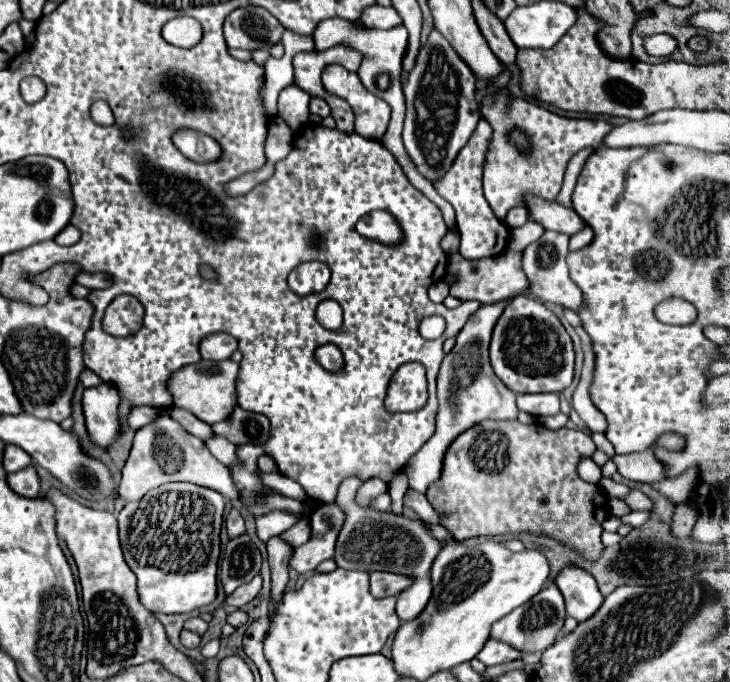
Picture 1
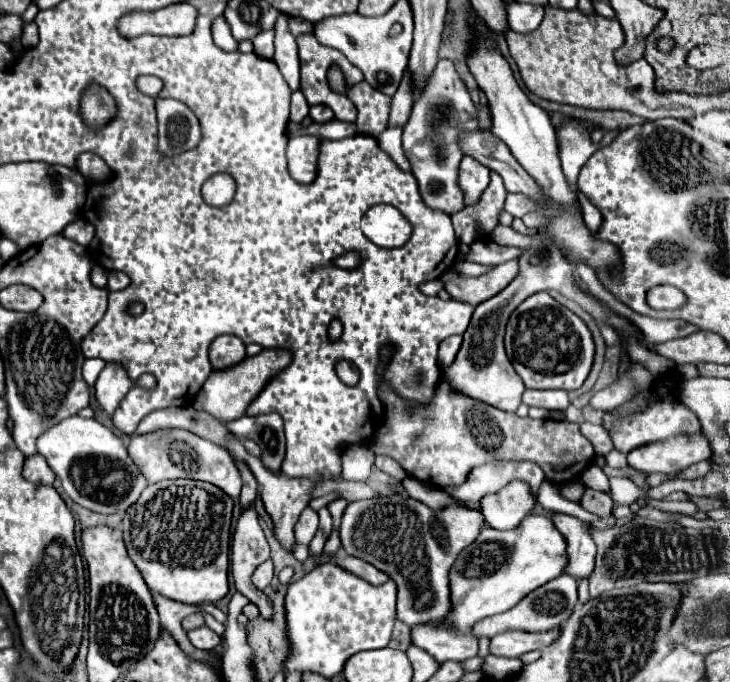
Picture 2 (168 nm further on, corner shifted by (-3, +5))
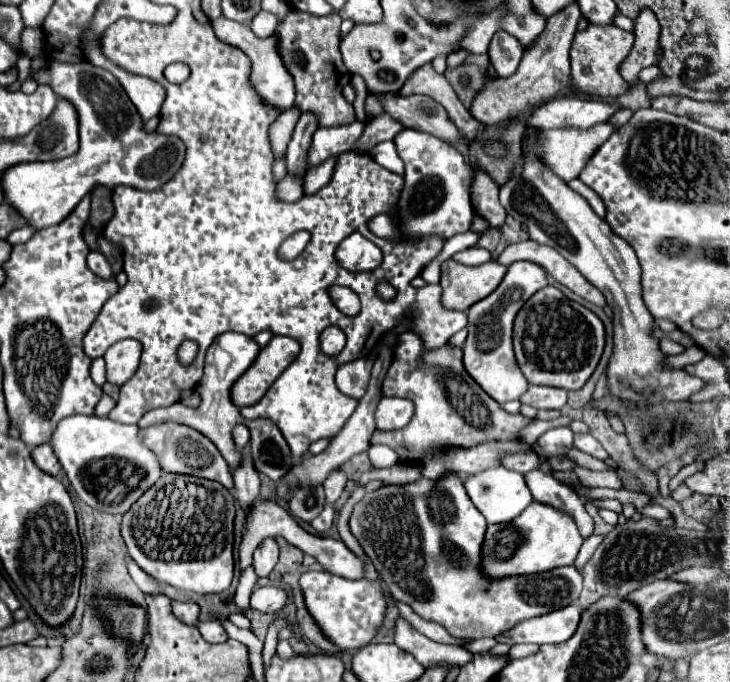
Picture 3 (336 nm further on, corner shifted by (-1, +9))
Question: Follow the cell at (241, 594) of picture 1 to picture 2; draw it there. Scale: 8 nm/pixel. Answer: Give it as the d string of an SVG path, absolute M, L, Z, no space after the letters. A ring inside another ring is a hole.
M269 558L269 560L265 560L261 566L257 566L257 570L253 572L253 584L255 584L259 590L263 590L263 588L269 586L271 578L273 578L273 560Z

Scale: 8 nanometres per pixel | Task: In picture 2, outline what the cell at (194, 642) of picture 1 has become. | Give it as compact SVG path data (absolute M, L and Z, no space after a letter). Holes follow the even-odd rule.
M209 626L195 628L195 630L187 632L187 636L189 636L191 644L193 644L195 648L201 648L201 650L211 650L211 648L215 648L215 646L221 644L221 636L215 634Z

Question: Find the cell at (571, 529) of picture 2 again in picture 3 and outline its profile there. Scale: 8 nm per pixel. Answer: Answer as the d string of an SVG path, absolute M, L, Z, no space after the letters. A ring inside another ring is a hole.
M539 470L527 472L525 482L537 502L549 504L553 508L561 508L561 512L569 512L583 538L593 534L593 518L583 508L585 502L569 486L555 480L553 474L543 474Z

